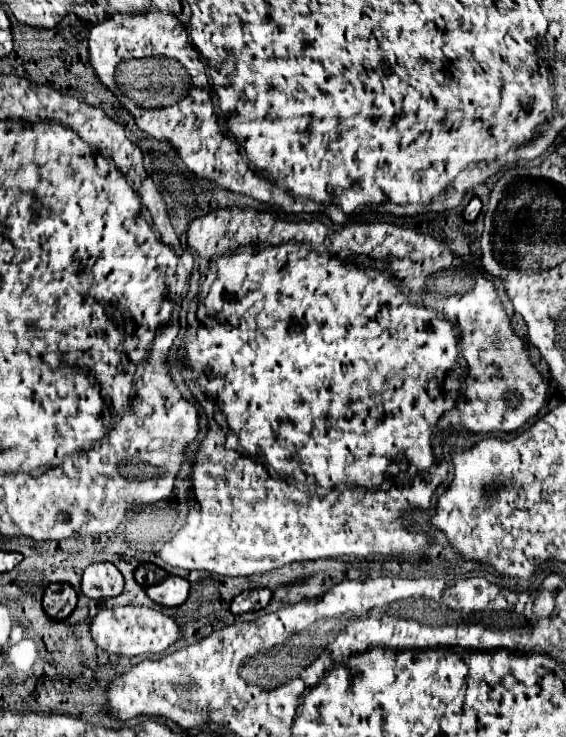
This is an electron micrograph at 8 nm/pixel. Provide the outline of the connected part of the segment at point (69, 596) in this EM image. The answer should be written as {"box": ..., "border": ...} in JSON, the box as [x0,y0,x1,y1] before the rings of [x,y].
{"box":[44,582,78,620],"border":[[[56,582],[56,584],[50,584],[44,592],[44,610],[50,618],[64,620],[72,614],[76,600],[78,600],[78,594],[70,584]]]}

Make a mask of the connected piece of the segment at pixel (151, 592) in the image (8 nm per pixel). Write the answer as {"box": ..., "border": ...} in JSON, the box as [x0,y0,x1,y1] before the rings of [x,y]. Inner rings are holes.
{"box":[146,576,190,606],"border":[[[168,576],[160,584],[154,584],[146,590],[150,600],[162,606],[182,606],[190,594],[190,582],[180,576]]]}

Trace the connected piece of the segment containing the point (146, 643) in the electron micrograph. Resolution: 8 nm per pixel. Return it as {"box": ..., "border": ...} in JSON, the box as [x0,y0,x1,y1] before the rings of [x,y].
{"box":[90,606,180,658],"border":[[[118,606],[114,610],[100,610],[92,620],[90,632],[94,642],[102,650],[114,652],[118,656],[128,656],[128,658],[140,656],[140,654],[164,652],[180,638],[180,626],[174,618],[146,606]]]}

